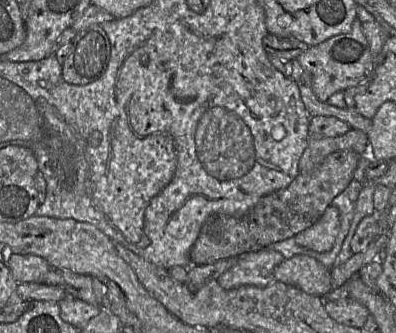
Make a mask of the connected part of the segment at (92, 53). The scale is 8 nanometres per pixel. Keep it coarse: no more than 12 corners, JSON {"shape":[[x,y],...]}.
{"shape":[[101,25],[77,32],[62,78],[85,85],[104,72],[110,42]]}

